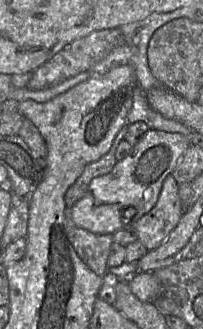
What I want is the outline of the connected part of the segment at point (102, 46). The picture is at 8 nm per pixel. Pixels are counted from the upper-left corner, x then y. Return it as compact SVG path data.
M120 28L96 31L78 39L54 55L36 69L27 85L31 90L42 90L57 85L79 73L90 71L94 65L105 58L113 49L123 44L124 36Z

